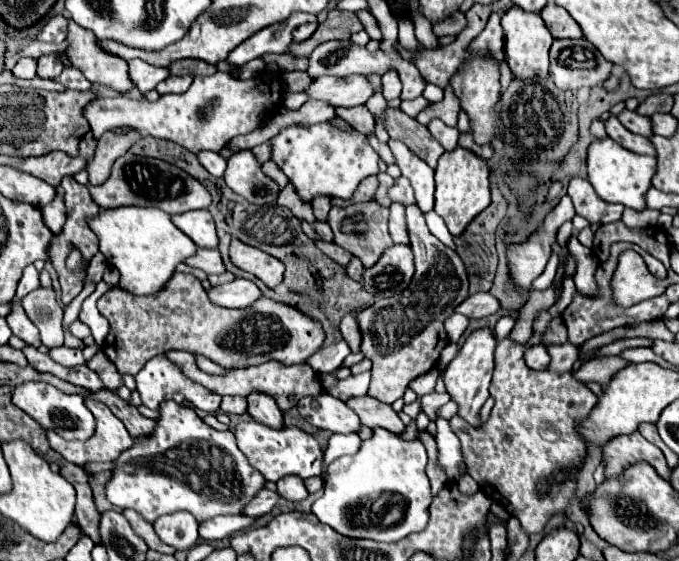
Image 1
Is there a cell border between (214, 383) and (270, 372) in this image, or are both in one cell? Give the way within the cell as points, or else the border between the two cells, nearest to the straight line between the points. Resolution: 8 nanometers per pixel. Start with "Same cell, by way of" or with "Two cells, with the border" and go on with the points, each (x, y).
Same cell, by way of (242, 379)

